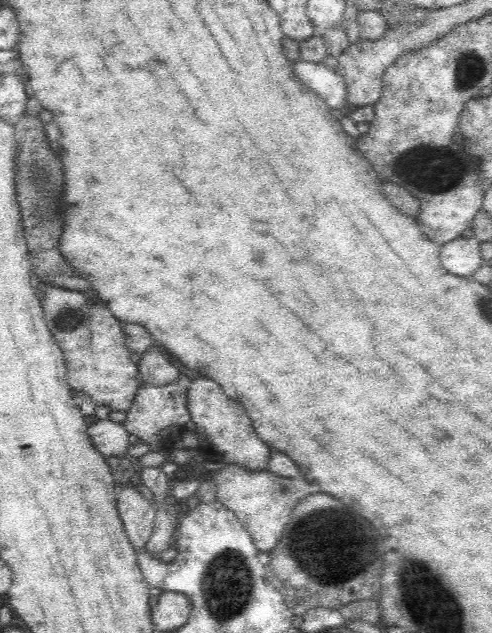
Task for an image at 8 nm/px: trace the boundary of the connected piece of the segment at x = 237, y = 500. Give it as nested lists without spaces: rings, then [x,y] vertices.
[[[237,464],[225,465],[216,472],[214,480],[215,496],[218,501],[239,518],[246,532],[252,537],[256,548],[266,553],[276,548],[284,527],[288,524],[299,500],[309,494],[320,492],[314,484],[302,480],[300,476],[286,478],[272,473],[268,468],[262,471],[252,471]]]

